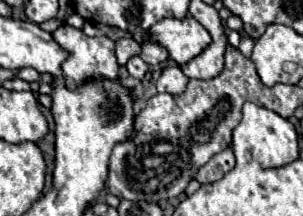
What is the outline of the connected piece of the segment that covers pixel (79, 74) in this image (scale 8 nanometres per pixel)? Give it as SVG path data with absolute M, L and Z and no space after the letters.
M64 24L52 32L52 38L68 54L68 58L62 64L62 74L64 74L66 86L70 90L73 90L77 85L84 84L84 82L90 82L90 80L100 80L100 78L118 80L118 62L116 62L116 54L114 54L114 42L108 36L90 38L82 30Z

